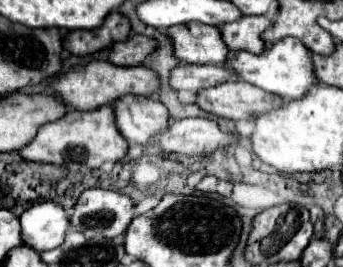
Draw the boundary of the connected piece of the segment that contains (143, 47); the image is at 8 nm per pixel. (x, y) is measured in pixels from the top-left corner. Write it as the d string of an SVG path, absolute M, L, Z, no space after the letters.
M132 35L126 41L118 41L112 45L108 61L114 65L140 65L146 55L154 51L154 41L144 35Z

